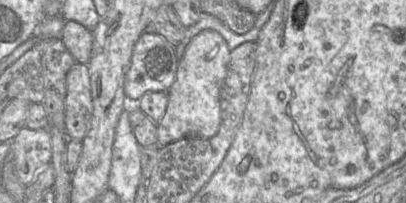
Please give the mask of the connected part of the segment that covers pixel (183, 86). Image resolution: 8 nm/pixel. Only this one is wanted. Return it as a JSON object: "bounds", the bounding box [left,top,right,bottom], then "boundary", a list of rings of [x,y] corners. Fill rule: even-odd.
{"bounds":[157,30,230,146],"boundary":[[[203,30],[186,46],[176,78],[167,91],[166,111],[157,123],[157,145],[165,146],[185,136],[211,138],[220,126],[220,92],[230,58],[230,49],[220,33]]]}

